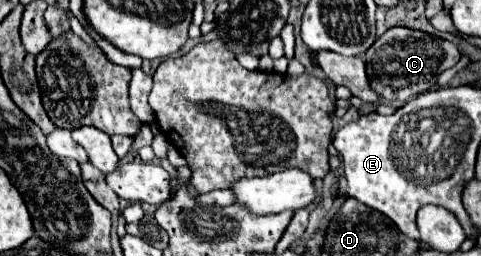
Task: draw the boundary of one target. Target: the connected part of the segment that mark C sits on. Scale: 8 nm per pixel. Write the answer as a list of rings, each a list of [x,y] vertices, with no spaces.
[[[392,27],[364,53],[370,87],[384,97],[386,103],[410,101],[420,93],[432,91],[436,87],[438,75],[454,67],[460,61],[462,53],[452,41],[434,37],[424,31],[408,27]]]

